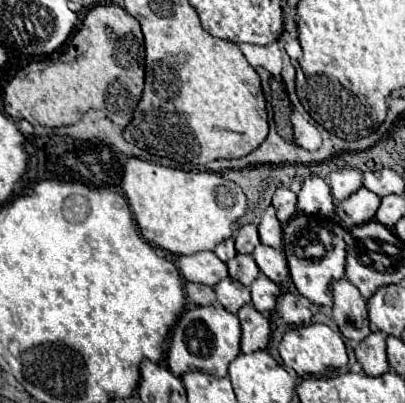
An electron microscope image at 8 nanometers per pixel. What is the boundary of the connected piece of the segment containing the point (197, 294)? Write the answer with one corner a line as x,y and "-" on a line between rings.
186,283
186,295
198,303
198,305
214,305
216,303
216,293
208,285
200,283

